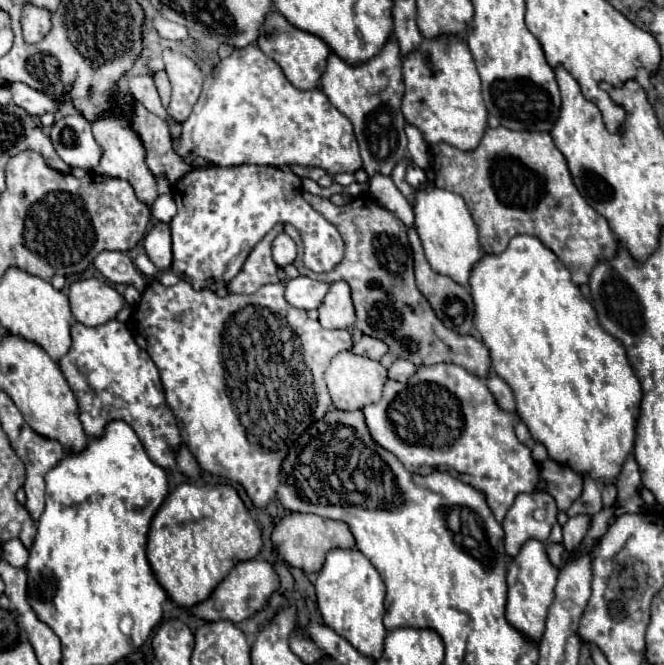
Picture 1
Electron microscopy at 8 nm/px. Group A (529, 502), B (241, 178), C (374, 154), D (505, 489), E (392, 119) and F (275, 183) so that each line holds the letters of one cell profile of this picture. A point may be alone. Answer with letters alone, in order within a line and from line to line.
A
B F
C E
D

